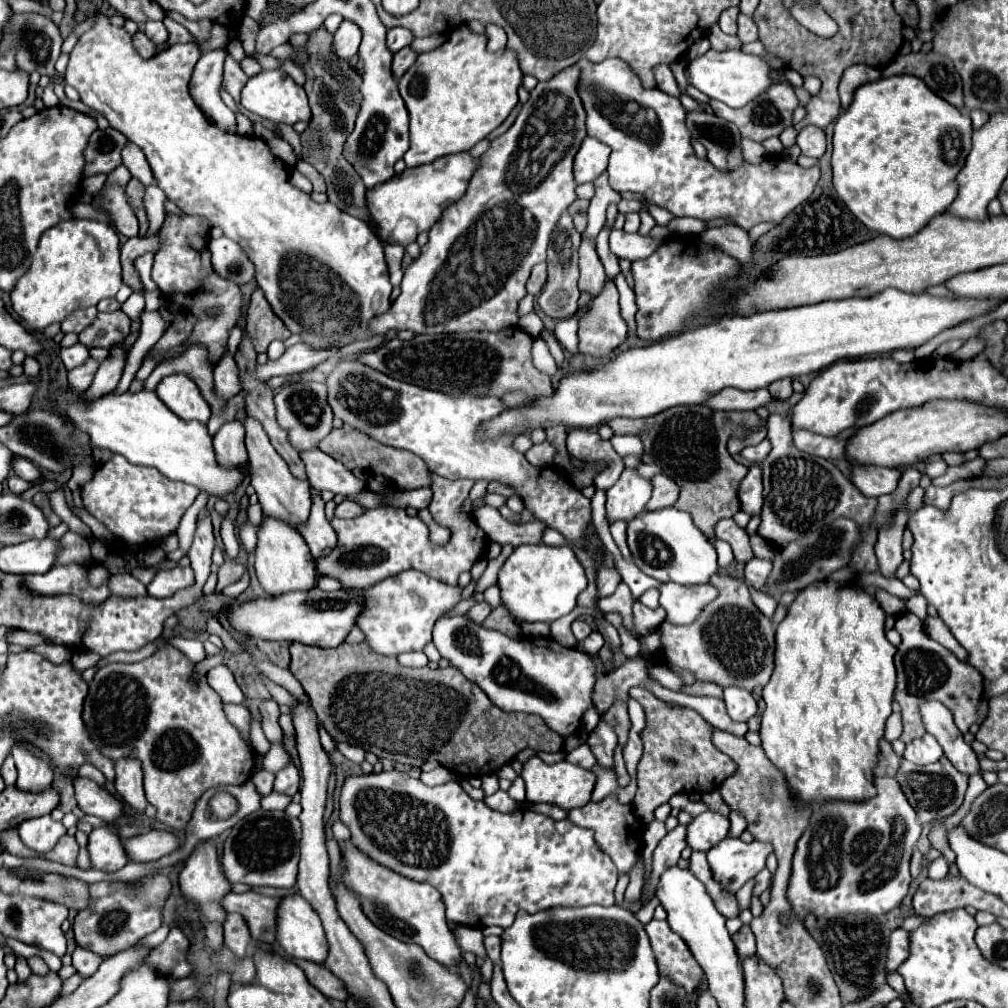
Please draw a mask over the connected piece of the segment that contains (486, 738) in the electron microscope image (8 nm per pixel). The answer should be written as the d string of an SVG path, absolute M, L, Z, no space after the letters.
M291 643L291 673L309 695L321 725L337 743L357 745L375 753L379 759L391 759L421 767L425 761L437 761L457 775L483 777L497 773L503 765L511 763L519 751L531 747L535 751L561 751L563 739L551 731L539 715L507 713L495 707L489 697L455 667L447 669L413 669L399 665L397 657L375 653L367 643L343 643L335 649L309 647Z

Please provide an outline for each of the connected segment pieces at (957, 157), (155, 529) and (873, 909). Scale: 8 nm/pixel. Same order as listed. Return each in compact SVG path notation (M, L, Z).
M913 75L881 77L857 87L851 105L839 115L833 133L833 185L849 211L871 231L893 239L907 239L919 233L935 215L947 211L957 197L957 173L971 149L971 119L937 97Z
M113 455L81 489L85 509L105 523L117 541L129 545L159 543L175 533L183 513L191 507L197 495L199 489L195 489L195 485L171 483L165 475L155 471L155 467L135 467L127 463L123 455Z
M879 777L875 779L875 785L879 789L877 797L865 803L827 801L817 811L813 811L809 827L797 843L793 871L787 887L787 901L791 903L791 909L799 921L805 921L811 913L829 921L849 913L885 915L903 903L911 883L909 861L921 835L921 825L917 821L915 809L909 805L895 779Z

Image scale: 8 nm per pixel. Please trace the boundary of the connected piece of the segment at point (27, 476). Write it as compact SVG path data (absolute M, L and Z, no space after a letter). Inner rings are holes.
M15 455L11 459L11 469L13 469L15 475L23 477L25 481L35 481L41 475L39 467L35 467L35 463L31 463L31 461L23 459L23 457L15 457Z

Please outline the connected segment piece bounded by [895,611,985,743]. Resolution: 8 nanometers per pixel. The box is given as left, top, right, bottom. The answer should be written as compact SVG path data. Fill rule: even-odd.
M905 611L897 617L895 629L901 635L901 645L895 653L895 667L897 667L897 689L895 699L901 705L903 715L903 735L901 739L905 743L911 743L917 737L925 735L925 727L919 715L921 701L941 701L955 719L955 725L961 733L967 733L973 723L981 725L985 721L985 715L979 713L979 705L983 701L983 677L973 669L967 667L967 663L959 661L949 649L933 641L923 627L923 621L915 615ZM909 685L921 685L921 695L917 697L909 691Z

